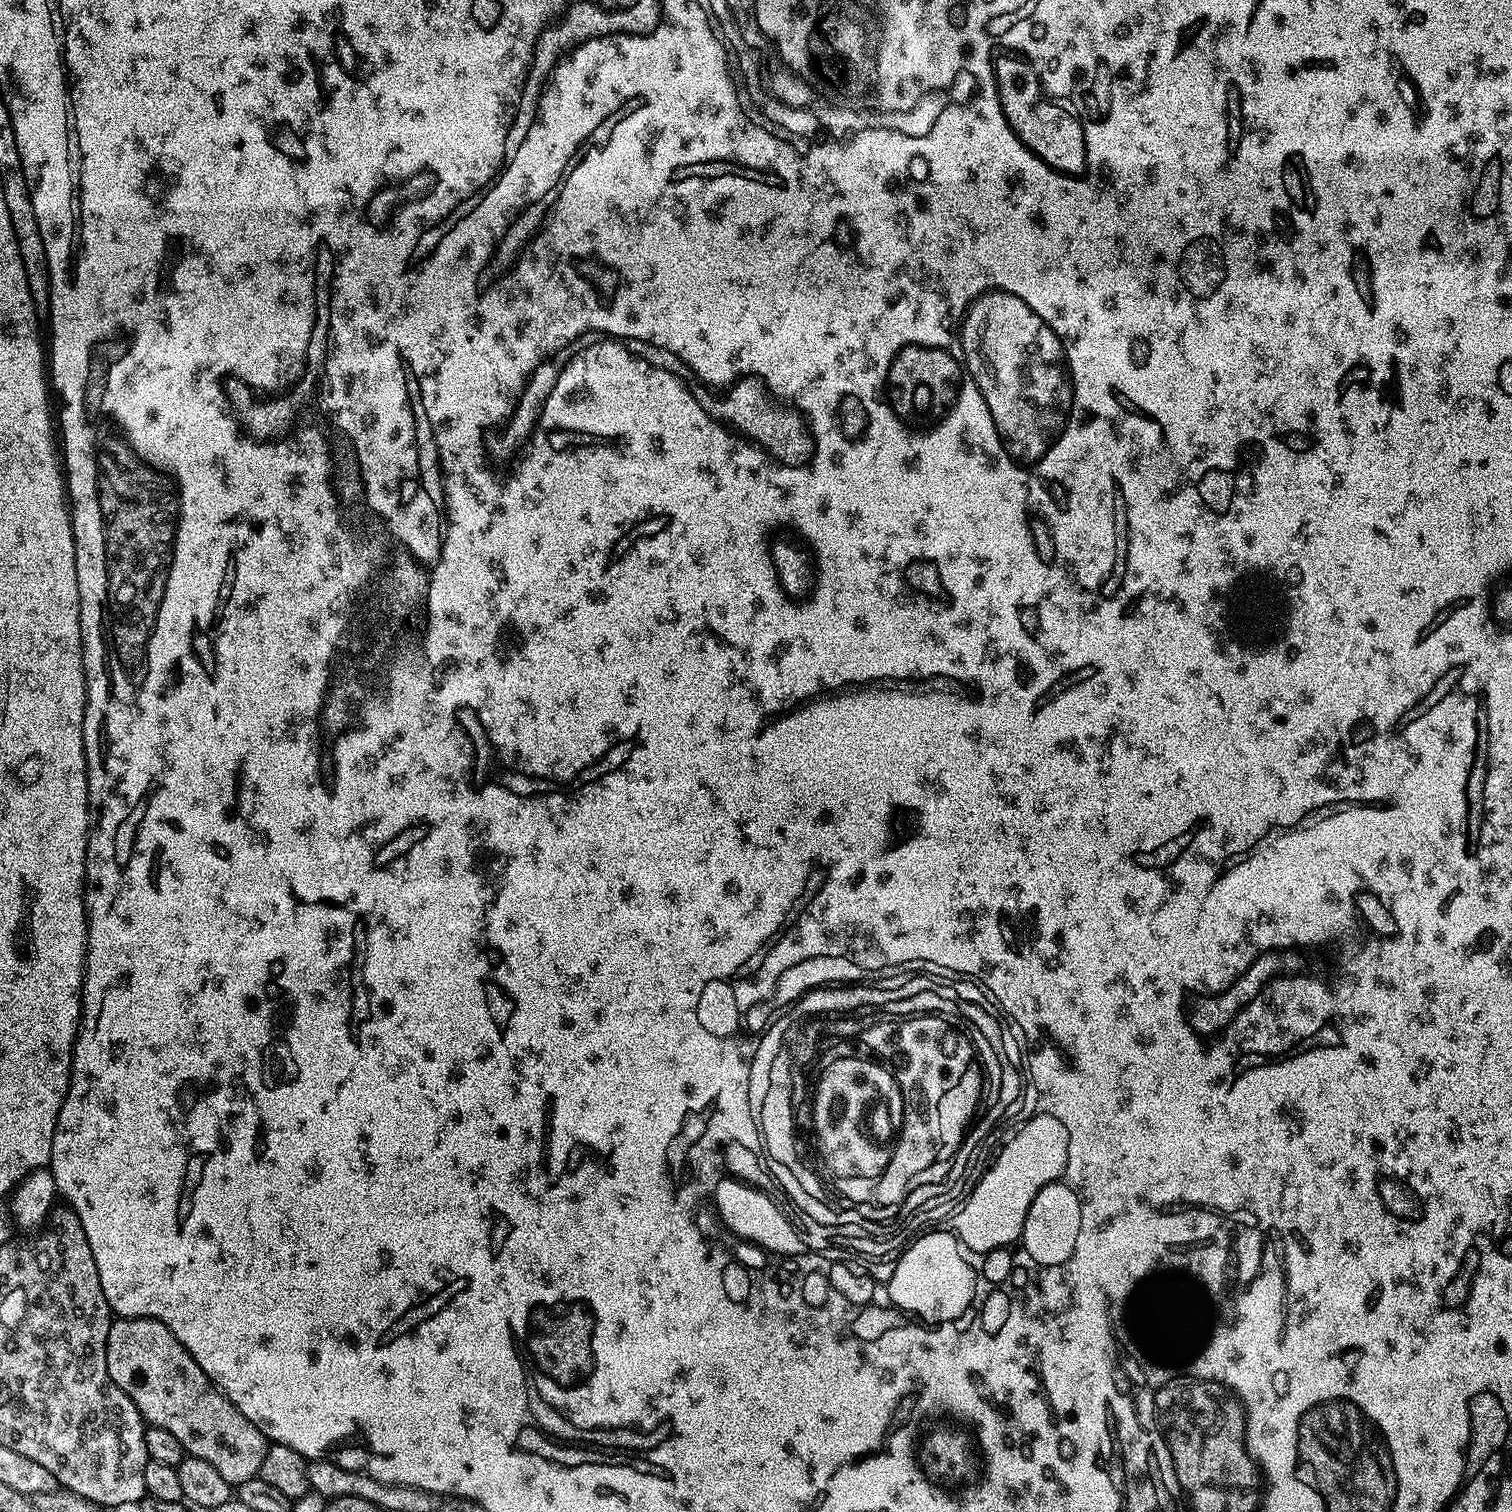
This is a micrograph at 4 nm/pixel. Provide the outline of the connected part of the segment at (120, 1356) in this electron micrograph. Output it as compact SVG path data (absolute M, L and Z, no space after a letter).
M134 1316L131 1318L113 1319L110 1326L110 1334L106 1338L106 1366L110 1370L110 1378L119 1386L125 1394L134 1402L134 1406L144 1417L149 1425L161 1427L162 1430L168 1430L174 1434L181 1442L185 1453L194 1458L202 1458L206 1462L210 1462L210 1466L214 1466L214 1470L218 1470L218 1474L222 1474L222 1478L226 1478L226 1482L230 1482L233 1486L239 1486L247 1480L259 1477L260 1467L262 1466L262 1458L266 1458L268 1453L269 1439L262 1435L258 1430L258 1426L254 1426L254 1422L250 1422L250 1418L246 1418L246 1414L242 1414L238 1409L225 1398L223 1392L213 1384L212 1379L202 1370L202 1366L198 1366L198 1362L194 1362L192 1355L186 1350L186 1346L182 1346L182 1342L178 1342L178 1338L174 1338L174 1334L169 1330L161 1320L152 1320L148 1316Z

